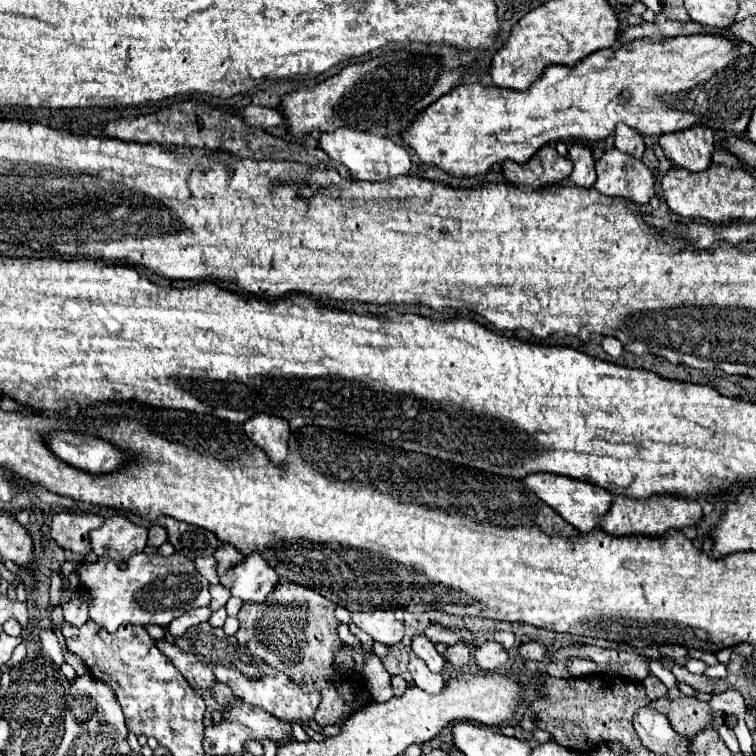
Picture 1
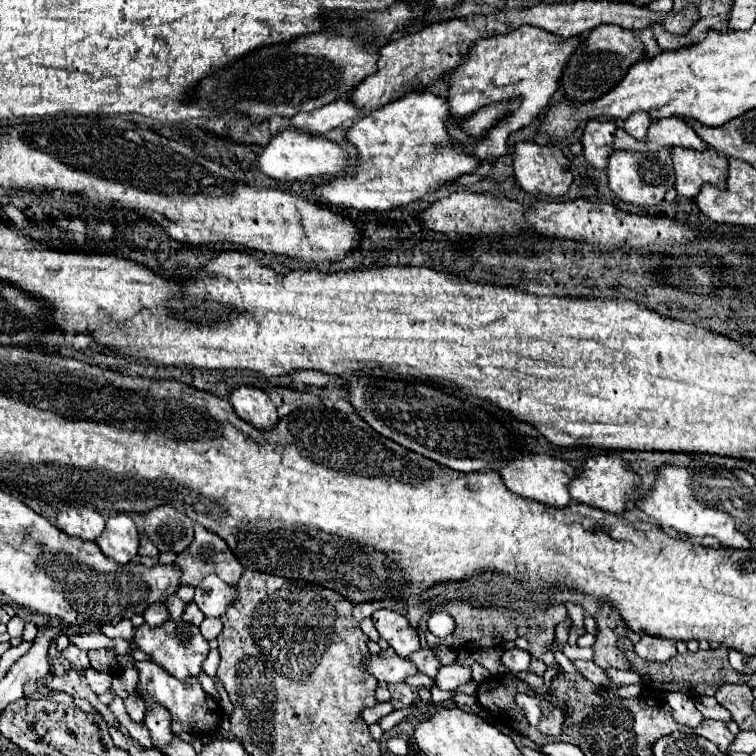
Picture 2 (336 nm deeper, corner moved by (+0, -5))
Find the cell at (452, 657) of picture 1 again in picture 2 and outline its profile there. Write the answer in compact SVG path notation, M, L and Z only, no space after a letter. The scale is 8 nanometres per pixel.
M418 649L418 651L412 653L412 657L408 657L408 659L414 661L416 667L418 667L418 671L424 673L424 675L428 675L428 677L436 677L438 669L442 667L440 659L436 657L436 653L434 653L432 649Z

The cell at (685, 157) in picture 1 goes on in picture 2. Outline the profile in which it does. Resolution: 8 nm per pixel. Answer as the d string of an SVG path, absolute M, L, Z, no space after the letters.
M708 147L704 151L694 149L672 149L672 163L676 173L676 191L684 197L696 197L702 183L712 183L724 189L728 175L728 161L718 157L716 149Z

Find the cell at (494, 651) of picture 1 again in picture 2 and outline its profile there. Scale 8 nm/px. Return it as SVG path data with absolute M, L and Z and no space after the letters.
M448 665L448 667L440 667L438 675L436 675L436 685L440 689L456 689L458 685L464 685L472 681L472 669L464 667L464 665Z

